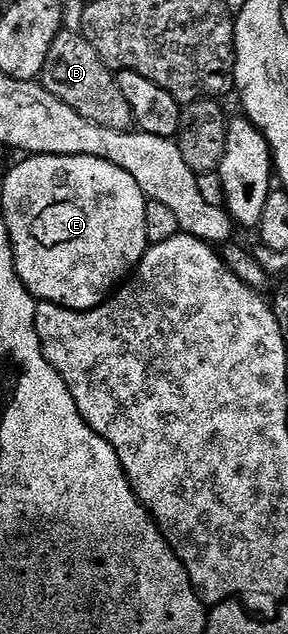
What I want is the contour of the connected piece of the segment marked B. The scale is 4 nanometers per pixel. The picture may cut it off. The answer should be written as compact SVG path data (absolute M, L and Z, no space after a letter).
M78 32L59 33L53 47L49 47L49 59L42 71L41 83L50 93L57 95L61 103L73 107L77 115L85 115L85 119L101 127L113 127L113 131L132 128L131 107L118 87L116 74L108 69L97 51L93 51L90 41L86 41Z

